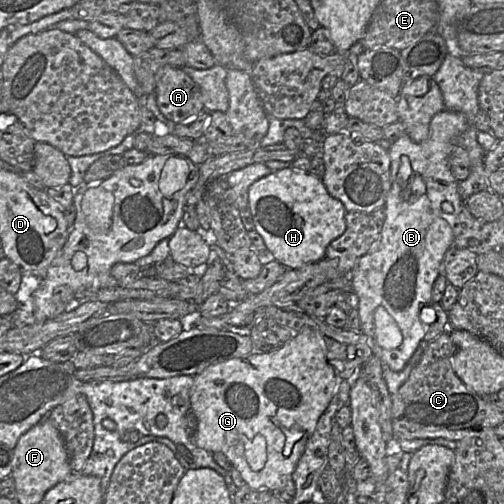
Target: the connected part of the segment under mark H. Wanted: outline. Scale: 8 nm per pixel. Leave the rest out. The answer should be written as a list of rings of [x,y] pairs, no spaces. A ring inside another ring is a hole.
[[[294,168],[273,171],[249,187],[248,199],[257,232],[274,259],[288,269],[322,260],[327,246],[346,229],[343,203],[333,198],[322,179],[310,172]]]

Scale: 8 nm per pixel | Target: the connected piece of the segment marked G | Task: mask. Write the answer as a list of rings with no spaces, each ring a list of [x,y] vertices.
[[[302,329],[274,351],[249,354],[248,356],[212,364],[203,372],[194,376],[194,383],[189,394],[190,409],[197,420],[196,444],[211,453],[222,452],[225,454],[231,464],[240,472],[244,482],[252,489],[270,490],[275,494],[283,489],[289,480],[292,480],[292,474],[305,450],[307,441],[315,431],[320,416],[326,410],[333,397],[334,384],[335,369],[326,357],[325,345],[321,335],[313,329]]]

